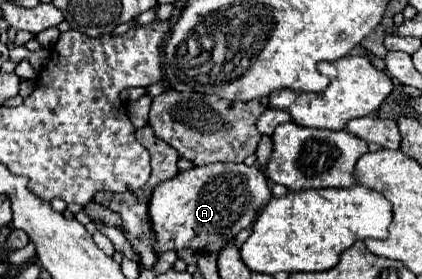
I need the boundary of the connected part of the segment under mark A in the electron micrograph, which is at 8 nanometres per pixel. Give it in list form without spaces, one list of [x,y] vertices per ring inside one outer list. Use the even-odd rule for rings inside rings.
[[[210,163],[202,167],[192,167],[190,171],[178,173],[174,179],[168,179],[154,187],[152,199],[150,199],[150,221],[152,229],[156,233],[156,251],[180,251],[180,249],[192,249],[198,253],[218,253],[222,245],[230,239],[234,239],[244,227],[248,227],[262,205],[266,205],[272,199],[268,181],[258,165],[244,165],[244,163]]]

